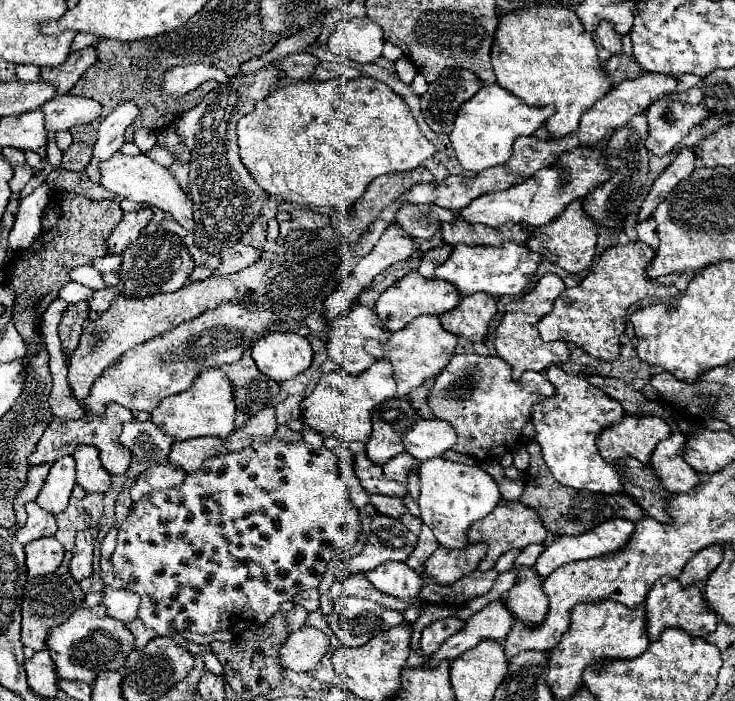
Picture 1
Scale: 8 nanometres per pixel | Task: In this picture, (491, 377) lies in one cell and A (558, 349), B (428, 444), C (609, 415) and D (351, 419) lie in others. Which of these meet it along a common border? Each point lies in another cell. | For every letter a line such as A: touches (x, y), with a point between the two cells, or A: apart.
A: touches (511, 368)
B: touches (452, 426)
C: touches (544, 399)
D: apart

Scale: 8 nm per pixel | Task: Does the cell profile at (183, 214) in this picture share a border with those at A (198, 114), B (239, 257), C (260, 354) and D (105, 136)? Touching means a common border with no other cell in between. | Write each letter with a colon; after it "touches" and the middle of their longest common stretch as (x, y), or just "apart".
A: touches (192, 211)
B: apart
C: apart
D: touches (101, 160)

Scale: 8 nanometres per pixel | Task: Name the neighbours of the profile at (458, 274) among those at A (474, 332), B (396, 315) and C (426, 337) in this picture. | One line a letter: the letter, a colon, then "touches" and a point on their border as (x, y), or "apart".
A: touches (482, 292)
B: touches (449, 283)
C: apart

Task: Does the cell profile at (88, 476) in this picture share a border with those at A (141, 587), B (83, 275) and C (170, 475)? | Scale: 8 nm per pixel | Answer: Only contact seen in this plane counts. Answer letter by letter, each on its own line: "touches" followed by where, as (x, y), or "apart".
A: apart
B: apart
C: apart

